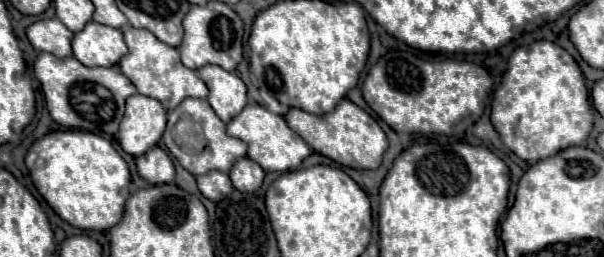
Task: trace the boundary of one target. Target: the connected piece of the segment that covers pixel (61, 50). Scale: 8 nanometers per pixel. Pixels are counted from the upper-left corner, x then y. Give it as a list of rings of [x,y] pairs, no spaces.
[[[47,18],[31,24],[27,28],[27,38],[37,52],[49,52],[61,58],[73,54],[71,50],[73,32],[59,18]]]

